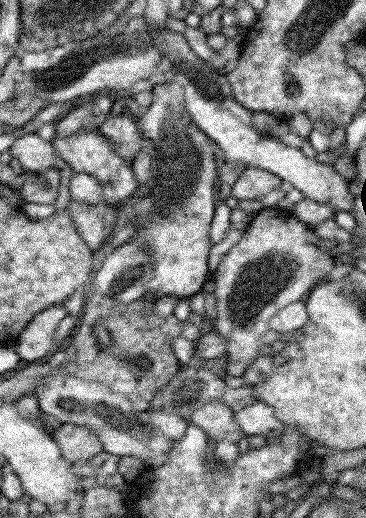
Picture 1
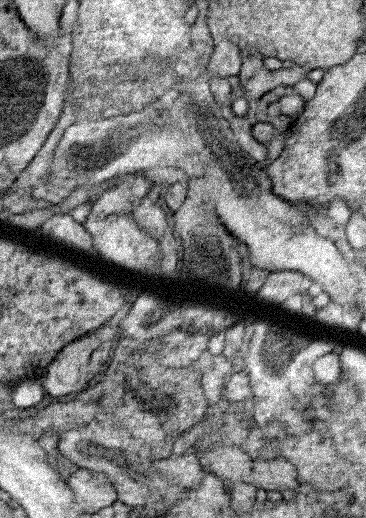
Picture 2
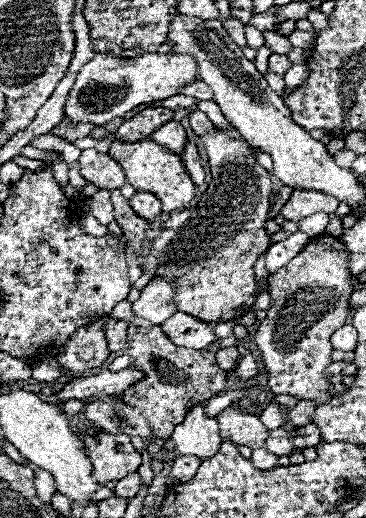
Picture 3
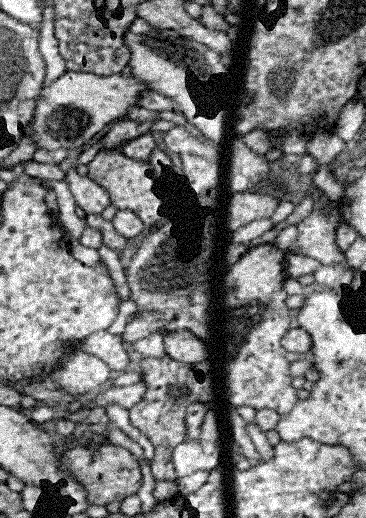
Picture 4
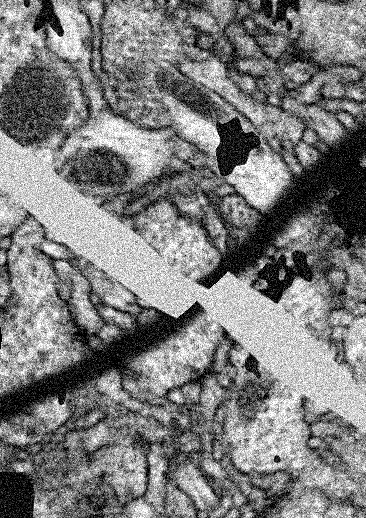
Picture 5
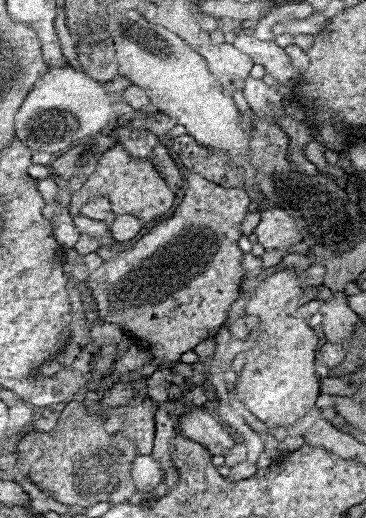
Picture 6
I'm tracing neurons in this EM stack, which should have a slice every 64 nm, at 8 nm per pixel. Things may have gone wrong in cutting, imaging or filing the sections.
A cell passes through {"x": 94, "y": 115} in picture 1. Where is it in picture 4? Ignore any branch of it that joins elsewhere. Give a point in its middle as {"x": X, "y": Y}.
{"x": 127, "y": 130}

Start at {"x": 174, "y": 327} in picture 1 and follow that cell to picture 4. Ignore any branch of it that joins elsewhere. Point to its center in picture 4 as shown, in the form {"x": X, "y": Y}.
{"x": 172, "y": 388}

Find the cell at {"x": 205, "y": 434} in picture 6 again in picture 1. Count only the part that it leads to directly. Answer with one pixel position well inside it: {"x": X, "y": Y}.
{"x": 220, "y": 423}

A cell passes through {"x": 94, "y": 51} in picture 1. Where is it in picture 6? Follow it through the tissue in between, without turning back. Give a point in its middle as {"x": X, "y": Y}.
{"x": 65, "y": 105}

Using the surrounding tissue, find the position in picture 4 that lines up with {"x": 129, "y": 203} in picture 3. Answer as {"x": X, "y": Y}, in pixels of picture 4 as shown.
{"x": 110, "y": 223}

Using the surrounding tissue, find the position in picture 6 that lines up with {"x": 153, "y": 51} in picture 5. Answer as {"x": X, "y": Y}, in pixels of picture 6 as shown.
{"x": 118, "y": 2}

